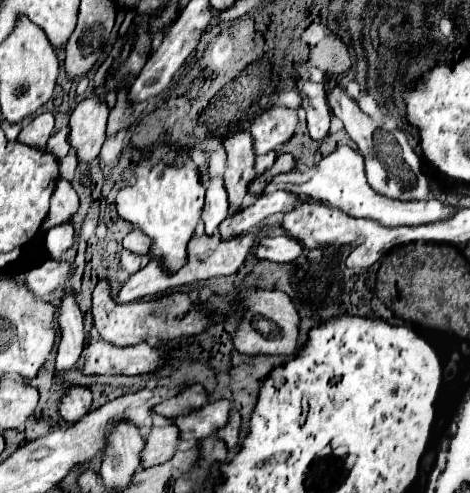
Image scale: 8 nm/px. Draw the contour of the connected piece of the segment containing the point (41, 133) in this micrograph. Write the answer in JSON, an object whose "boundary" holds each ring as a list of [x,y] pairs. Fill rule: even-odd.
{"boundary":[[[41,113],[37,117],[33,117],[31,121],[25,123],[25,127],[19,133],[19,141],[31,145],[31,147],[39,147],[45,149],[47,139],[51,137],[53,131],[53,115],[51,113]]]}

